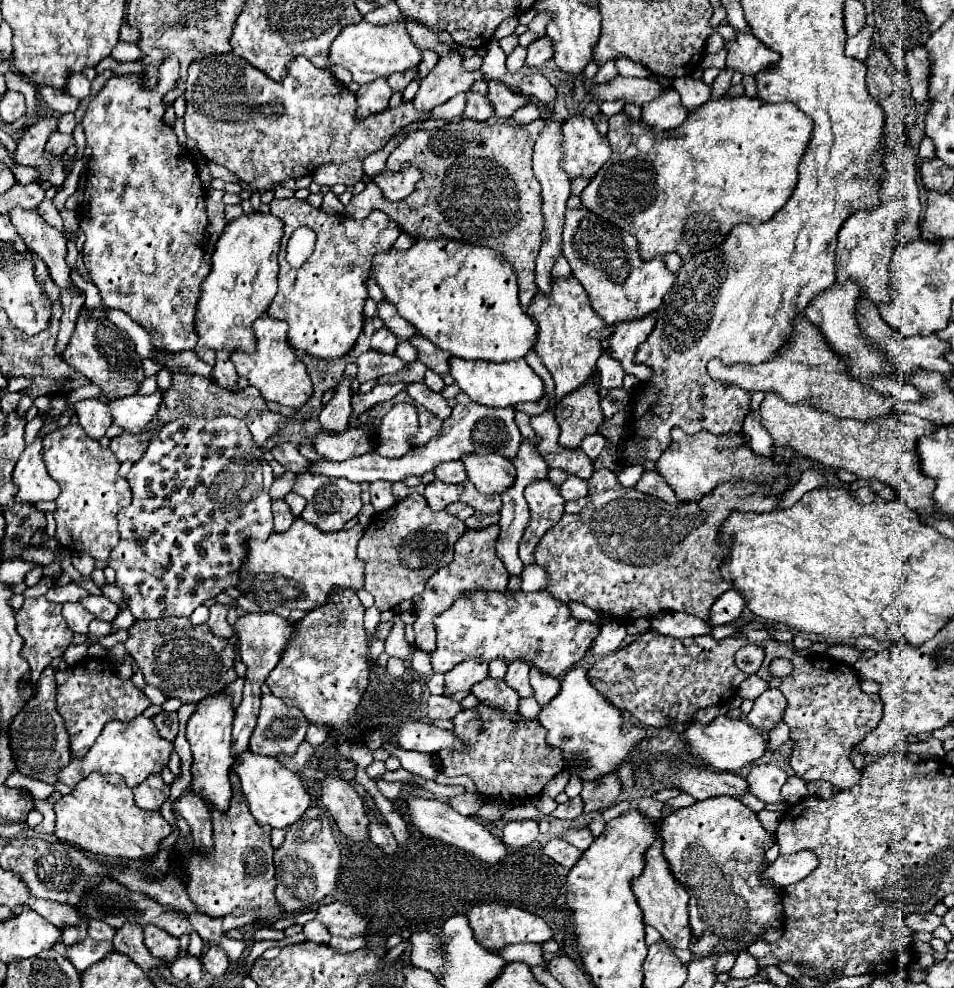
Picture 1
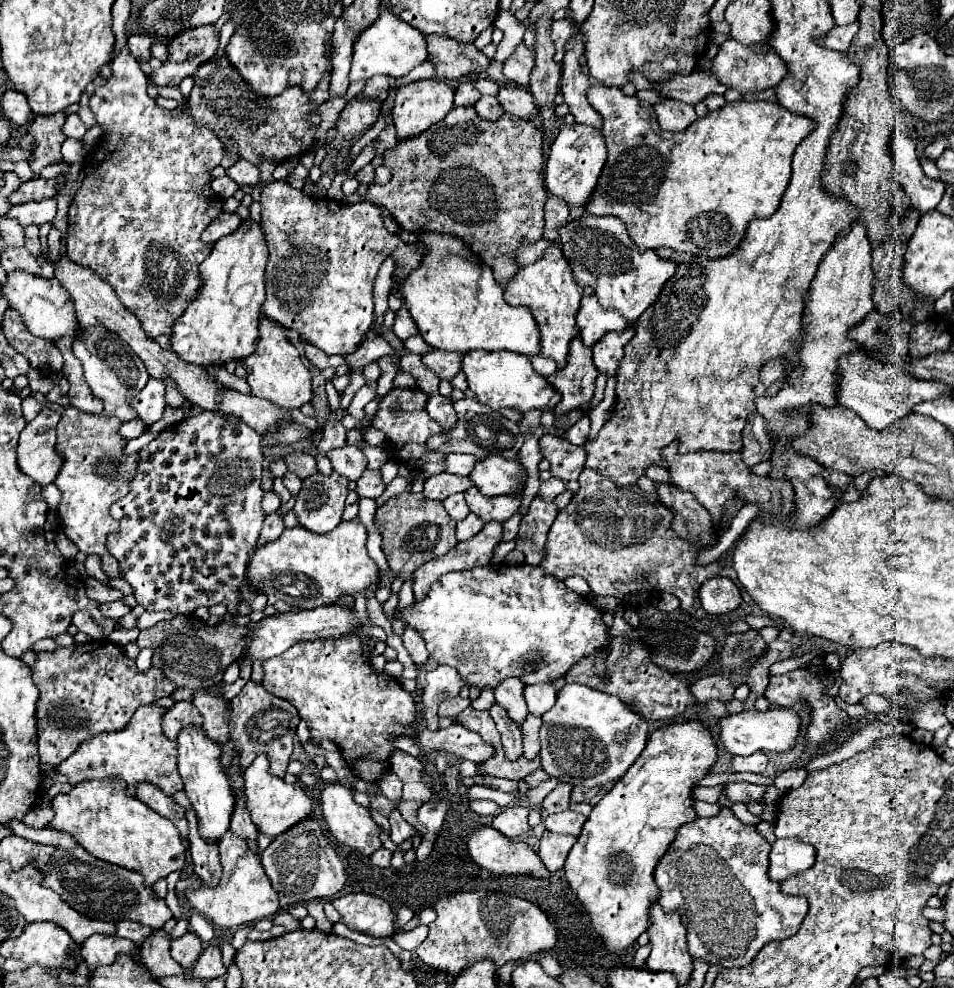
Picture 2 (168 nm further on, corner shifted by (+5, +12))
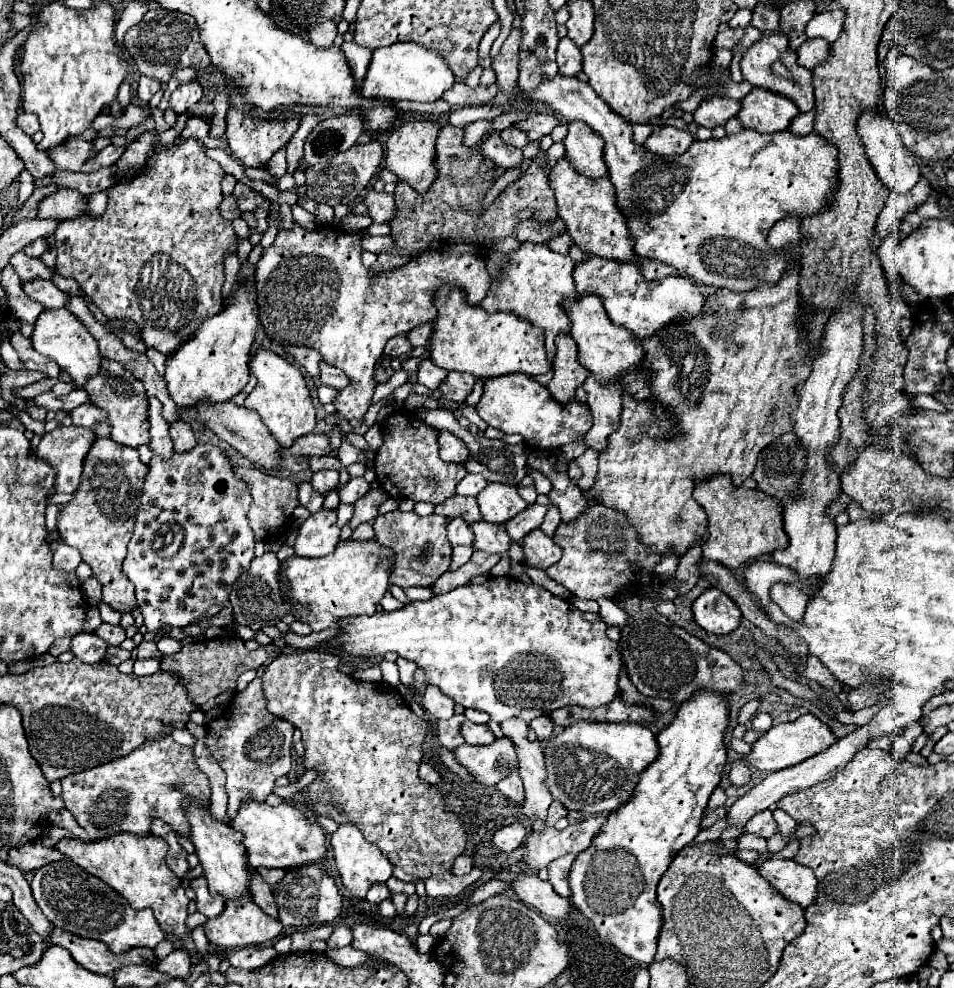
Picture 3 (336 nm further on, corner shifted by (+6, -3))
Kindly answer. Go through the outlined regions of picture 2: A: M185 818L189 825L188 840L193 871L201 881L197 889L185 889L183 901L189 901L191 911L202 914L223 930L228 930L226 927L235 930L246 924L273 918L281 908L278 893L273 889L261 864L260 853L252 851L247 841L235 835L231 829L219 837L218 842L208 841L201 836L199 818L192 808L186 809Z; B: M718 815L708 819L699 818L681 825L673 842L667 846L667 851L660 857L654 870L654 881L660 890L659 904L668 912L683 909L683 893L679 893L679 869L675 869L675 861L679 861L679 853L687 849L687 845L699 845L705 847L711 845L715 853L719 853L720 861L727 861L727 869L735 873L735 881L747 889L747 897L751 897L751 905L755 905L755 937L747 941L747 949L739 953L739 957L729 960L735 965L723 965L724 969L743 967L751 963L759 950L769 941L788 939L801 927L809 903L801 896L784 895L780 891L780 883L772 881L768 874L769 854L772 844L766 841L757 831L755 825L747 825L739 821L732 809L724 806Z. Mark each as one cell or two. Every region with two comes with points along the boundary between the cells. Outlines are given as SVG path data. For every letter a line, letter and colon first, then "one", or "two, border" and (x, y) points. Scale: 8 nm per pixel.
A: two, border (218, 842), (221, 865), (218, 883), (211, 885), (201, 881)
B: one

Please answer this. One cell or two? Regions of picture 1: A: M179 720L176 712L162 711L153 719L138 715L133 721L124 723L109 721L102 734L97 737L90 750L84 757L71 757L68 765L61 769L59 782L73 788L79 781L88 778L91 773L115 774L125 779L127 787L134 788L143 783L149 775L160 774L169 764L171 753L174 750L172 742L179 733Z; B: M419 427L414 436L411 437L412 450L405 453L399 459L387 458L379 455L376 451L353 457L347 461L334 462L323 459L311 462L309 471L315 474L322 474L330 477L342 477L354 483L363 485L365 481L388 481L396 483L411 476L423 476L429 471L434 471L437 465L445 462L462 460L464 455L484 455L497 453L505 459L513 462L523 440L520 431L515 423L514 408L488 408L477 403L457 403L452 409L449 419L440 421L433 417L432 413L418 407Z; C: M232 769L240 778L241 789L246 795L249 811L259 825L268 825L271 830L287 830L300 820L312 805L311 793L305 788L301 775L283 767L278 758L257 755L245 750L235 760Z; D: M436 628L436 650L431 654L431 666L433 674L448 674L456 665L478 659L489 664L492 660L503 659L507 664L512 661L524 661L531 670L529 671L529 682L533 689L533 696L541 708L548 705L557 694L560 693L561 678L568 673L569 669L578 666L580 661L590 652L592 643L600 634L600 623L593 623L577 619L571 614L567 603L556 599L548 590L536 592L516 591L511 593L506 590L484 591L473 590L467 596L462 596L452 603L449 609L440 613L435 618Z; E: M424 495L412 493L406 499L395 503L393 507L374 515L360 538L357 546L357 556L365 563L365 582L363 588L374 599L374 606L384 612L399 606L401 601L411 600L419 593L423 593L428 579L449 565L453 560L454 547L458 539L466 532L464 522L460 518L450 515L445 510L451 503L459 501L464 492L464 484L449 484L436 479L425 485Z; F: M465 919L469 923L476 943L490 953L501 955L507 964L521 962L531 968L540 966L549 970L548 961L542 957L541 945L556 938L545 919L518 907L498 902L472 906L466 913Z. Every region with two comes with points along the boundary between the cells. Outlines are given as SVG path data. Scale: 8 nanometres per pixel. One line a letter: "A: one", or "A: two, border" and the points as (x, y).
A: two, border (153, 719), (158, 733), (171, 743)
B: two, border (442, 421), (438, 434), (413, 448)
C: one
D: two, border (531, 668), (536, 666), (549, 676), (560, 678)
E: two, border (423, 496), (433, 510), (444, 510)
F: two, border (540, 945), (528, 941), (518, 942), (507, 945), (499, 954)

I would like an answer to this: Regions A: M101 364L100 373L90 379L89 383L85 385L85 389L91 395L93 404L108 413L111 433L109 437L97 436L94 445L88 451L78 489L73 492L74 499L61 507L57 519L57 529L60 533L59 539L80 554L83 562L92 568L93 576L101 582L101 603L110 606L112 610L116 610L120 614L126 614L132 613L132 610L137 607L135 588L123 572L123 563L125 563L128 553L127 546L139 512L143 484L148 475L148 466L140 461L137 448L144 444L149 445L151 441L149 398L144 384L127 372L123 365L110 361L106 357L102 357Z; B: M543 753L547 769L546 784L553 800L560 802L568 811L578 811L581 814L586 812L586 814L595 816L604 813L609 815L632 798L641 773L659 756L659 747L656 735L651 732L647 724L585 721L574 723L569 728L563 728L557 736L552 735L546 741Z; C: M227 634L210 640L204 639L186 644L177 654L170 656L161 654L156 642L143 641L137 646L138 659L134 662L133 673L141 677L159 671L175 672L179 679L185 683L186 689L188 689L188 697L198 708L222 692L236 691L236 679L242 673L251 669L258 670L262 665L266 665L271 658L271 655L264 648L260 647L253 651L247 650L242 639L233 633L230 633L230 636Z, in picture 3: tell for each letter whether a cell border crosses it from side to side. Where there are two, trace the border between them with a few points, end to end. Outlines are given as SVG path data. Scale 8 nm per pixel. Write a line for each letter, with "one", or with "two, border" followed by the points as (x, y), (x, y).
A: two, border (108, 437), (123, 446), (136, 449)
B: one
C: two, border (138, 659), (155, 656), (160, 662), (161, 670)

